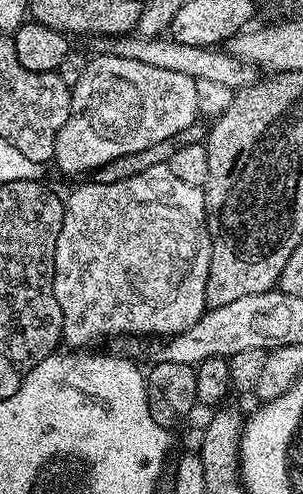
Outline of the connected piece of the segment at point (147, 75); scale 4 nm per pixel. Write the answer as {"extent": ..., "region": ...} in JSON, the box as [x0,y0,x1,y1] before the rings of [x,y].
{"extent":[52,52,198,174],"region":[[[102,52],[99,58],[89,59],[79,83],[71,89],[68,120],[56,136],[52,162],[66,174],[90,174],[117,157],[175,135],[198,117],[195,79]]]}

